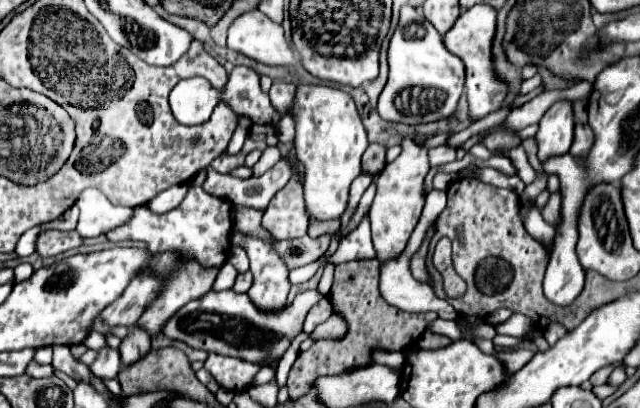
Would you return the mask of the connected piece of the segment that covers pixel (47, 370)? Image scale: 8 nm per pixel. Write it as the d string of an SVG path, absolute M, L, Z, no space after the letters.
M31 361L27 367L27 375L31 377L53 377L53 371L55 371L53 365L37 365L35 361Z

